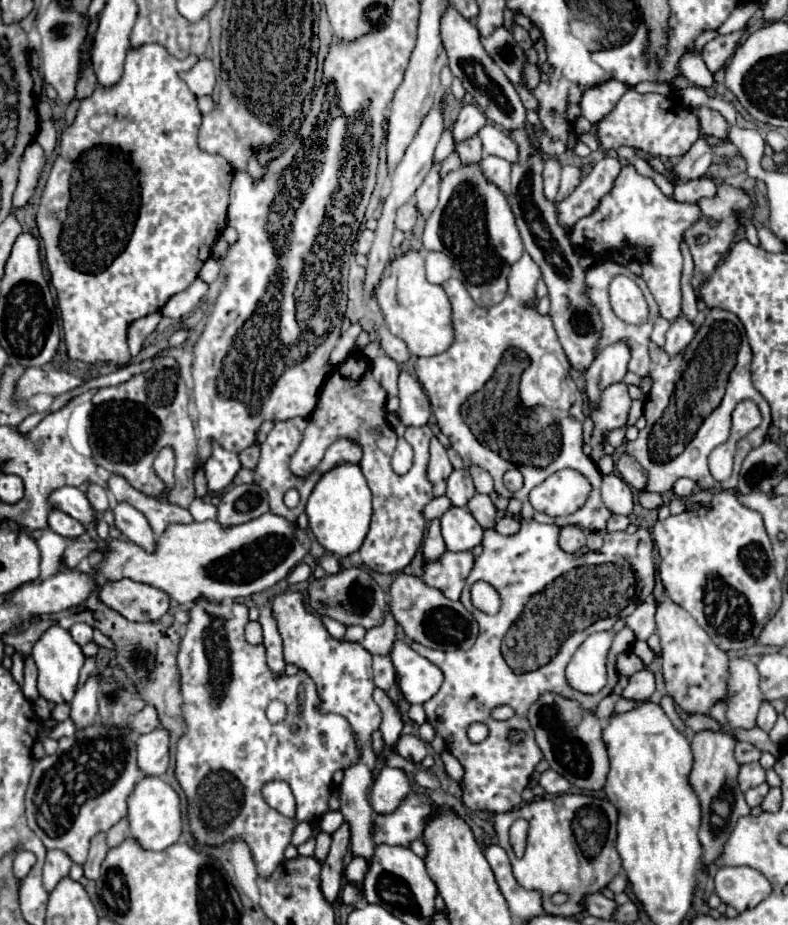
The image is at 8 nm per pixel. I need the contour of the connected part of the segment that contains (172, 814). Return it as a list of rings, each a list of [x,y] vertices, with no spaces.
[[[144,776],[132,796],[128,798],[128,820],[132,836],[140,842],[146,850],[164,850],[172,846],[182,834],[182,812],[180,812],[180,796],[176,790],[166,784],[158,776]]]

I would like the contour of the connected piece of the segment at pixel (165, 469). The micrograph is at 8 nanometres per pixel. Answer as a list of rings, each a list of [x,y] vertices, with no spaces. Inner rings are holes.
[[[168,446],[162,448],[156,456],[156,472],[164,482],[164,492],[170,492],[174,488],[174,466],[176,466],[174,450]]]

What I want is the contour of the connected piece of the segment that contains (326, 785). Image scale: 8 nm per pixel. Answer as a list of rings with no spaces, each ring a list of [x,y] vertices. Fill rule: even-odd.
[[[198,598],[194,602],[194,606],[188,610],[188,624],[186,624],[186,634],[180,642],[180,652],[178,652],[178,670],[180,670],[180,690],[182,690],[182,700],[184,700],[184,706],[182,706],[182,712],[184,712],[184,720],[186,720],[186,734],[178,740],[178,748],[176,748],[176,778],[182,786],[182,790],[186,792],[188,800],[190,800],[190,828],[192,828],[192,834],[196,836],[198,842],[202,844],[222,844],[226,840],[234,840],[234,838],[242,838],[248,842],[252,854],[254,854],[254,862],[256,862],[256,868],[258,868],[258,874],[260,876],[270,876],[272,870],[284,860],[284,848],[288,846],[290,842],[290,836],[292,836],[292,830],[298,822],[308,822],[308,824],[318,824],[318,820],[322,818],[322,814],[328,812],[328,798],[330,798],[330,788],[332,788],[332,774],[340,768],[346,768],[348,764],[354,764],[358,760],[358,752],[356,752],[356,742],[354,742],[354,734],[348,726],[348,722],[344,720],[344,716],[340,714],[320,714],[316,710],[318,706],[318,694],[316,694],[316,686],[312,684],[310,676],[306,672],[298,672],[296,676],[280,676],[280,678],[274,678],[272,672],[268,670],[266,666],[266,650],[262,644],[258,646],[250,646],[246,640],[244,640],[244,626],[248,624],[248,608],[244,604],[218,604],[218,602],[210,602],[210,600],[204,600],[204,598]],[[298,688],[304,688],[304,694],[306,694],[306,702],[304,702],[304,710],[302,714],[298,714]],[[270,700],[282,700],[288,708],[288,716],[284,722],[280,724],[270,724],[268,718],[266,718],[266,706]],[[292,726],[298,728],[298,732],[292,732]],[[272,780],[284,780],[290,784],[292,792],[294,792],[294,798],[296,798],[296,816],[294,818],[286,818],[282,816],[278,810],[270,808],[266,804],[266,800],[262,798],[262,786],[266,782],[272,782]]]

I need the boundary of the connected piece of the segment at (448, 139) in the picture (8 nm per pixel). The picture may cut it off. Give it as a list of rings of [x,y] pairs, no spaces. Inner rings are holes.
[[[448,126],[448,128],[446,128],[446,132],[442,134],[442,138],[440,138],[438,146],[436,146],[434,160],[438,160],[438,162],[442,162],[448,154],[454,152],[454,136],[452,136],[452,128],[454,128],[454,126]]]

